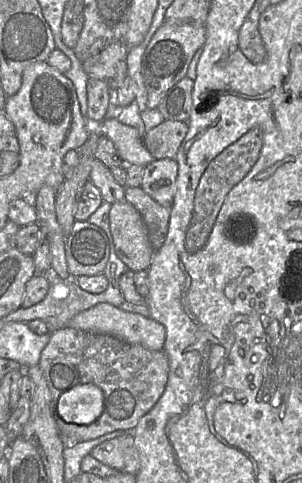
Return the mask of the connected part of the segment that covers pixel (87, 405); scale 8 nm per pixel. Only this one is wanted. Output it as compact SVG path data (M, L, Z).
M92 383L75 385L61 394L58 400L58 412L66 423L91 424L103 409L103 392Z

